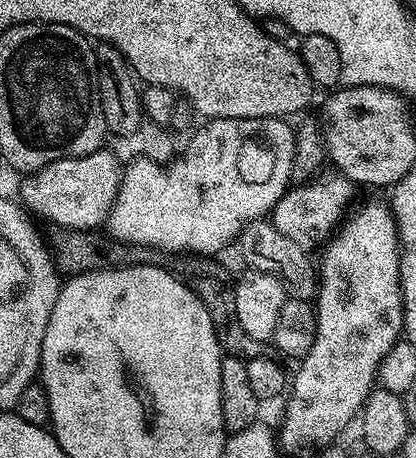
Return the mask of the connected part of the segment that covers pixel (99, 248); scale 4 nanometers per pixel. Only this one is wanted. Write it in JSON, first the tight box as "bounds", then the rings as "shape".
{"bounds":[44,224,263,358],"shape":[[[50,224],[47,229],[44,232],[44,239],[54,258],[54,266],[63,277],[78,276],[82,272],[95,272],[101,268],[128,268],[131,264],[157,264],[167,268],[200,298],[200,302],[208,310],[208,318],[212,318],[223,353],[243,358],[263,355],[263,341],[248,338],[248,334],[244,334],[244,326],[240,326],[236,318],[235,277],[233,275],[230,277],[229,270],[213,255],[171,254],[157,248],[145,248],[143,244],[123,244],[122,241],[115,240],[98,230],[61,228],[59,224]]]}

